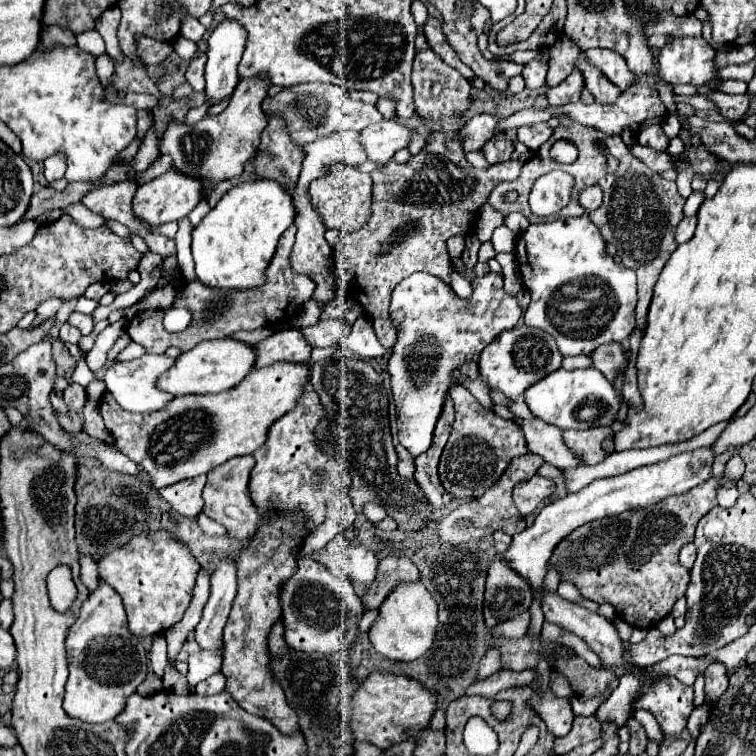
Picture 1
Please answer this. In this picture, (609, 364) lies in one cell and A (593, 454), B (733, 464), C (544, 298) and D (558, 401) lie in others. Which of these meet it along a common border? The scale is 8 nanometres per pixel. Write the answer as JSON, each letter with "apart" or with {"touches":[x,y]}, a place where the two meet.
{"A":"apart","B":"apart","C":{"touches":[604,343]},"D":{"touches":[603,374]}}

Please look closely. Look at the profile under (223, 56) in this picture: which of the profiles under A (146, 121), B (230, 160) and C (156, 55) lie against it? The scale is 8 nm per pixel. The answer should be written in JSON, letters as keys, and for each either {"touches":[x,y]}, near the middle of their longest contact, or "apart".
{"A":"apart","B":{"touches":[235,87]},"C":"apart"}

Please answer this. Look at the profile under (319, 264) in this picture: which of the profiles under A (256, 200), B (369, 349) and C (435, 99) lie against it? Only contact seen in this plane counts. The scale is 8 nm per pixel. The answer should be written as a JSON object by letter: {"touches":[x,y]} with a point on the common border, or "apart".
{"A":{"touches":[294,207]},"B":"apart","C":{"touches":[332,271]}}

